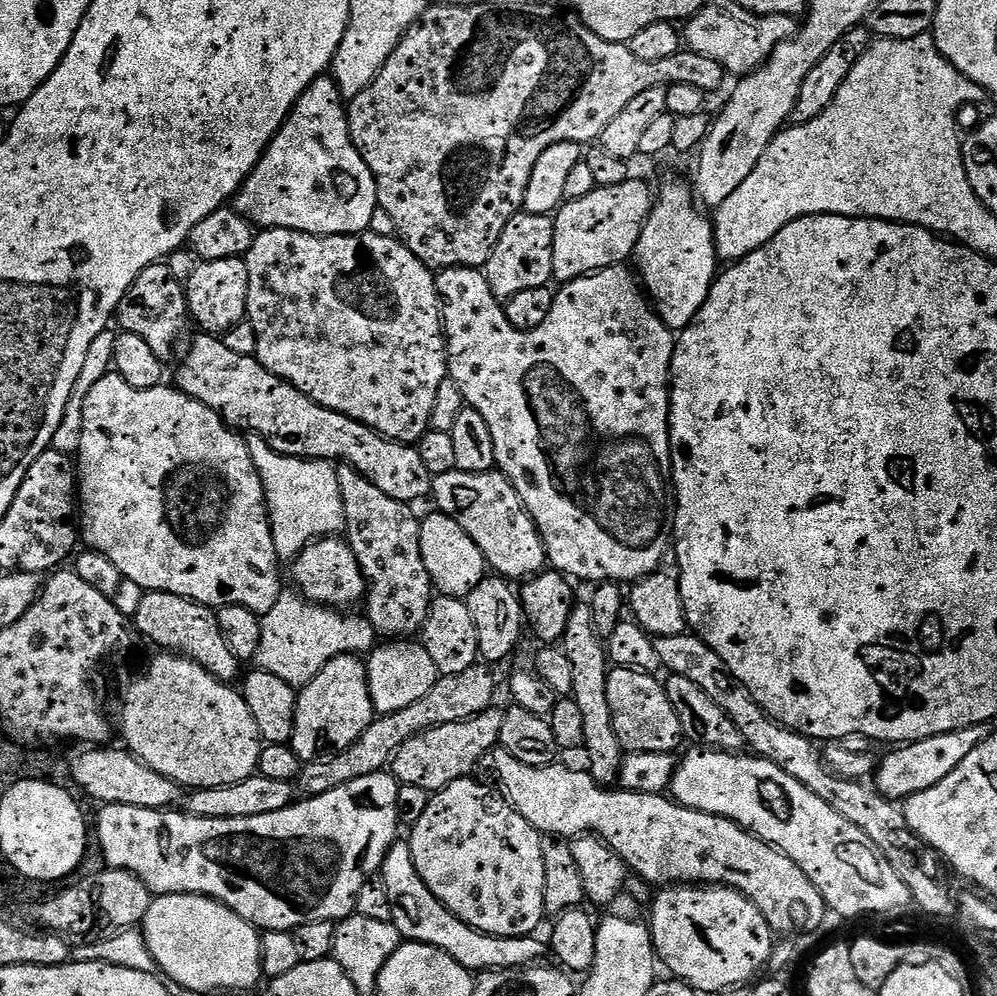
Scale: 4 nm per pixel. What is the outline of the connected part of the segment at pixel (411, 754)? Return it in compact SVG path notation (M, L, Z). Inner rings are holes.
M493 706L469 720L450 722L446 726L434 726L406 742L391 762L390 771L401 784L422 786L435 794L450 786L450 782L471 777L480 759L487 757L497 747L502 734L504 712Z

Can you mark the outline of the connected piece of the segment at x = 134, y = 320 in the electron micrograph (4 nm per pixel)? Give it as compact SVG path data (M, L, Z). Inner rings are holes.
M167 262L151 264L134 278L130 290L122 298L122 302L116 308L115 323L126 332L133 332L152 347L154 354L165 362L176 352L176 339L190 328L188 315L188 294L185 285L174 274L170 274L170 266Z

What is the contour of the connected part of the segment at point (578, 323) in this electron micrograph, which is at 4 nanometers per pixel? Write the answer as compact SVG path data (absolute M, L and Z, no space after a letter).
M617 266L614 268L604 268L601 272L594 272L590 276L580 276L577 280L567 281L563 285L564 289L559 289L554 298L554 306L547 316L546 322L542 326L531 328L524 332L520 328L515 328L508 321L504 313L504 304L496 299L496 295L490 290L490 282L483 271L478 268L442 268L435 273L436 292L442 298L442 315L444 317L444 335L448 346L448 375L458 386L458 390L464 395L467 407L478 410L482 418L486 418L486 426L490 426L490 438L494 438L494 450L496 451L496 468L507 476L508 480L514 486L514 490L522 498L524 508L532 516L532 521L536 523L536 529L540 531L540 537L544 540L544 549L548 552L548 564L555 571L563 572L569 578L577 576L580 580L592 580L591 582L637 582L643 580L645 576L651 575L653 571L665 563L666 557L670 552L670 541L674 536L673 512L674 512L674 485L672 482L672 444L668 440L668 411L672 405L672 390L670 381L672 379L672 355L676 349L676 340L674 339L673 329L668 328L662 322L662 318L657 314L655 307L650 303L641 281L634 275L633 269L628 266Z

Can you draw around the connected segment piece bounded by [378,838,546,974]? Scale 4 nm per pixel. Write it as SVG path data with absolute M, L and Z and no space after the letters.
M397 839L391 850L386 854L384 865L378 873L379 879L386 882L386 891L390 893L390 910L392 911L392 924L400 931L401 937L405 941L413 944L425 944L426 946L434 946L438 950L442 950L446 954L450 954L450 958L454 958L454 962L458 962L468 972L473 974L483 974L489 970L499 970L502 968L518 968L521 966L531 965L539 958L543 952L546 952L546 944L539 940L539 935L531 936L491 936L482 930L478 930L474 926L470 926L466 922L462 922L462 918L458 918L446 907L439 898L430 890L430 886L426 886L426 882L422 882L422 874L418 874L418 870L414 866L414 854L412 853L411 843L407 839Z

